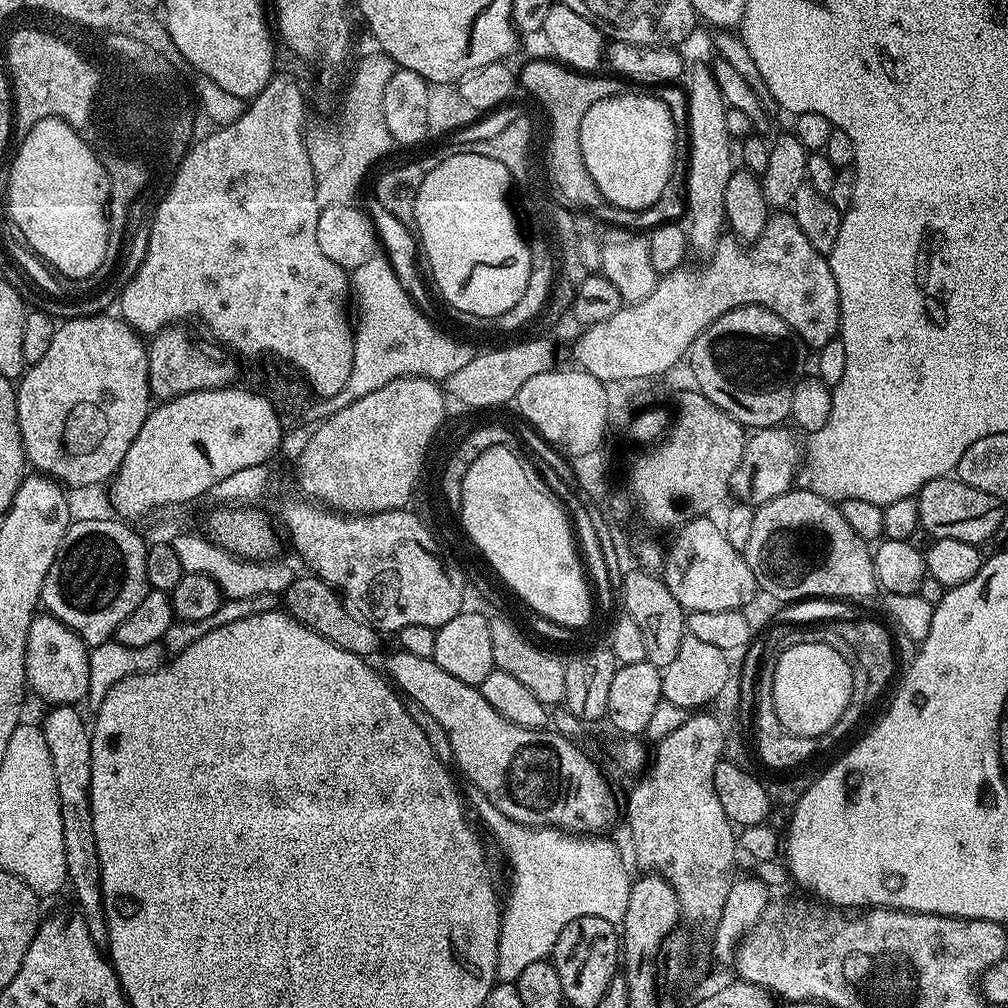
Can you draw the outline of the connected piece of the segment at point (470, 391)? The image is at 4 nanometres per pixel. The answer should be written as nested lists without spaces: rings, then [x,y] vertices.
[[[524,340],[521,344],[510,345],[509,348],[492,348],[489,352],[477,351],[470,358],[470,362],[462,366],[462,370],[450,374],[446,382],[446,392],[451,399],[453,396],[458,403],[465,404],[468,408],[500,408],[503,404],[511,405],[516,399],[518,390],[522,390],[522,385],[529,378],[534,378],[534,374],[542,374],[552,367],[552,344],[548,340]]]

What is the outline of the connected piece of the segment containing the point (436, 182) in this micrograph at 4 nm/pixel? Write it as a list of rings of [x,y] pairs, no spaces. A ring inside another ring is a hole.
[[[482,154],[446,156],[426,175],[412,210],[423,259],[428,259],[432,280],[450,307],[468,316],[501,316],[522,298],[522,290],[530,282],[532,261],[529,241],[524,241],[508,205],[512,176],[506,166],[492,163]]]

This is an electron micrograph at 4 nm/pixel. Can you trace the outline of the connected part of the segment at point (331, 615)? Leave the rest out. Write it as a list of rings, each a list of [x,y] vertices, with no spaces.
[[[297,575],[288,591],[283,593],[282,600],[288,603],[286,605],[288,615],[293,616],[299,624],[305,624],[310,630],[314,630],[314,634],[334,642],[334,646],[338,646],[355,656],[372,658],[372,655],[380,648],[381,633],[357,616],[335,588],[322,582],[316,576],[303,575]]]

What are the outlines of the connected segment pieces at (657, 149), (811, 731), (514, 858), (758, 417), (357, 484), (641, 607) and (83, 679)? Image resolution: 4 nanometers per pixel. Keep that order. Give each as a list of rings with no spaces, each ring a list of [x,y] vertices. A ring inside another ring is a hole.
[[[617,94],[594,102],[582,118],[580,148],[586,170],[607,203],[630,212],[658,202],[670,182],[675,161],[676,127],[670,110],[655,94]]]
[[[822,642],[792,644],[778,658],[774,670],[772,693],[778,722],[795,736],[821,738],[845,719],[840,708],[854,699],[852,683],[854,677],[850,666],[834,646]]]
[[[473,791],[470,804],[480,815],[480,820],[496,835],[496,844],[508,859],[508,904],[503,905],[498,938],[496,978],[501,984],[515,984],[521,974],[534,962],[551,957],[562,930],[578,918],[606,918],[606,922],[619,925],[626,914],[626,902],[630,902],[632,880],[624,869],[624,856],[611,839],[596,834],[573,834],[561,828],[528,828],[514,822],[489,802],[482,793]]]
[[[742,306],[722,314],[708,329],[692,343],[686,357],[687,363],[692,363],[692,376],[696,379],[695,387],[714,406],[718,406],[730,418],[743,424],[745,429],[775,428],[783,425],[792,415],[790,398],[794,398],[794,386],[805,375],[804,352],[806,345],[798,339],[770,310],[762,306]]]
[[[407,376],[388,382],[382,390],[374,390],[374,394],[366,394],[358,402],[350,402],[346,410],[338,410],[338,414],[319,421],[316,433],[305,442],[296,464],[296,480],[304,491],[301,493],[337,514],[373,516],[375,512],[404,510],[404,496],[412,488],[412,479],[421,479],[424,455],[444,420],[444,400],[445,393],[437,381]]]
[[[628,570],[623,573],[624,584],[618,591],[618,596],[619,599],[620,597],[624,599],[623,611],[630,618],[634,618],[642,634],[646,645],[644,659],[655,668],[663,670],[666,666],[670,666],[670,662],[678,655],[678,646],[682,646],[682,638],[686,635],[686,613],[678,598],[670,594],[663,579],[648,570],[635,571]]]
[[[47,614],[33,616],[26,638],[26,666],[24,678],[27,687],[48,706],[76,706],[88,695],[90,686],[89,645],[72,628]]]

